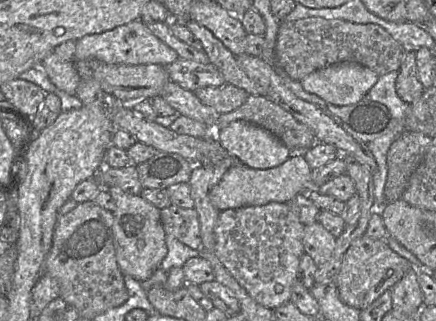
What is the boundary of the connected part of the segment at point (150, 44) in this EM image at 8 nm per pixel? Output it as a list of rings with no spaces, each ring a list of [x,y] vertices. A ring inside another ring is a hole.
[[[141,19],[103,33],[82,37],[77,41],[74,55],[74,61],[96,59],[112,65],[158,64],[166,66],[178,58],[177,52],[152,33]]]

